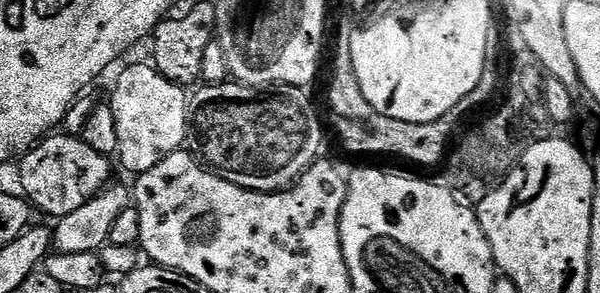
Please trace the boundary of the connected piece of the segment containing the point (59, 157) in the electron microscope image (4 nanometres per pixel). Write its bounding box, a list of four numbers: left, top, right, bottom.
[19,132,112,220]

